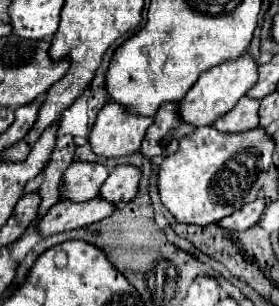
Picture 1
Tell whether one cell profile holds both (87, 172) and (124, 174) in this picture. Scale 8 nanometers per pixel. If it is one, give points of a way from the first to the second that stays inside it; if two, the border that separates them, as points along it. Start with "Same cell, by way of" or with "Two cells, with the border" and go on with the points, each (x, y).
Two cells, with the border (98, 196), (98, 193), (100, 192), (100, 187), (102, 187), (104, 181), (106, 181), (106, 179), (108, 178), (110, 171)

